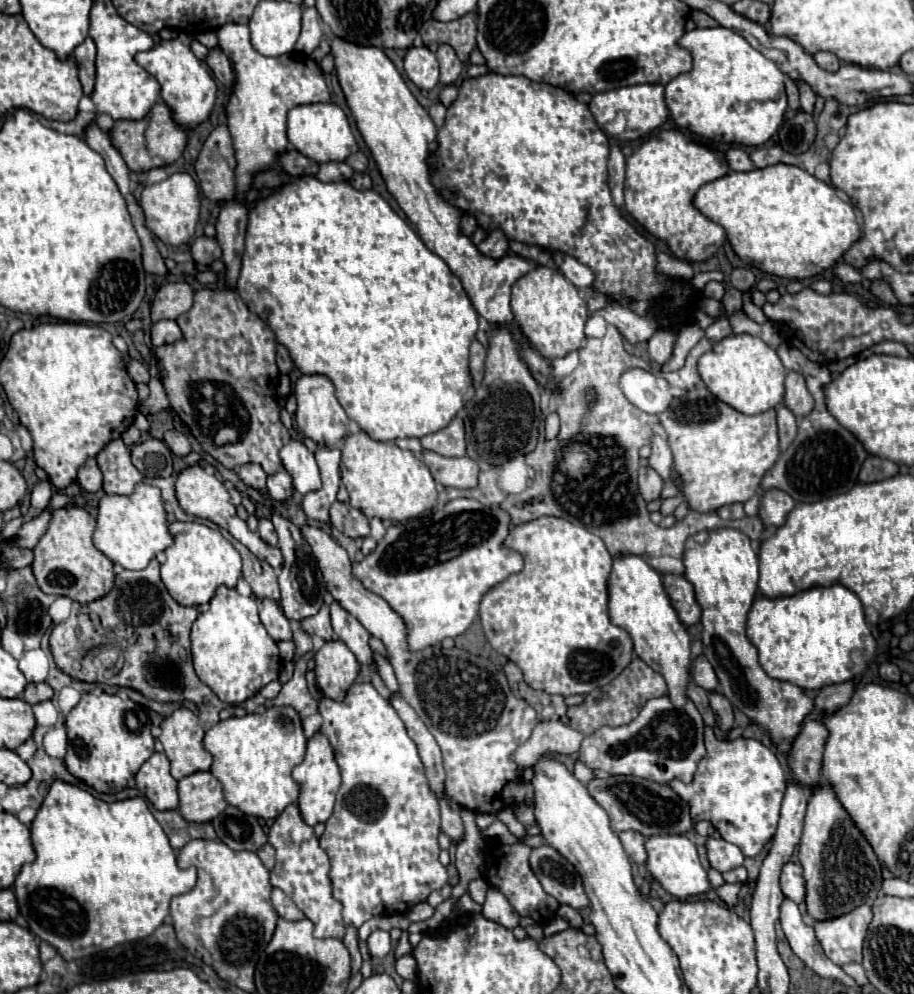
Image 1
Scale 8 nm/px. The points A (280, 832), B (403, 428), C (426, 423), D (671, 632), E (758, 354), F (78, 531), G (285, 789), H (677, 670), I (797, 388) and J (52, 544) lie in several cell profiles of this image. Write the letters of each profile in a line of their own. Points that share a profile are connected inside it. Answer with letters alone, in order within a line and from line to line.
A
B C
D H
E
F J
G
I

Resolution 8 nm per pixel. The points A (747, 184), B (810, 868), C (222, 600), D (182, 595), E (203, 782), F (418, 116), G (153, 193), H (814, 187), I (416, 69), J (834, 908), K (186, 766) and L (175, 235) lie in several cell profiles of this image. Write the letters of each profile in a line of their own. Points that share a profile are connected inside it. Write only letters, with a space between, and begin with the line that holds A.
A H
B J
C
D
E
F
G L
I
K

